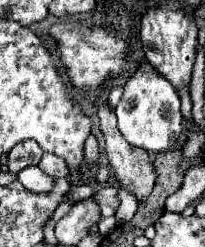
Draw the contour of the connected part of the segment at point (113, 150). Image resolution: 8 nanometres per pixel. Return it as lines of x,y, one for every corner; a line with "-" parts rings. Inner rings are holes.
108,105
98,109
98,117
106,139
106,155
114,167
120,187
130,191
138,201
144,201
156,181
154,165
150,165
148,153
144,149
132,147
126,143
126,139
122,139
122,133
116,127
116,115

